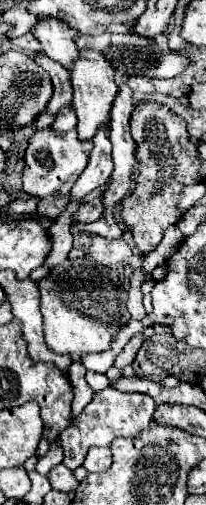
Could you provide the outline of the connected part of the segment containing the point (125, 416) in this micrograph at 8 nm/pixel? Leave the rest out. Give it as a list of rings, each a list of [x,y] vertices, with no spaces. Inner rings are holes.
[[[111,386],[101,392],[95,392],[95,398],[81,412],[81,418],[75,418],[61,434],[61,444],[65,450],[63,464],[69,470],[75,470],[83,464],[89,448],[109,446],[119,436],[139,434],[139,430],[151,422],[153,412],[155,412],[155,404],[153,404],[153,398],[149,398],[147,394],[127,394],[127,392],[119,392]]]

